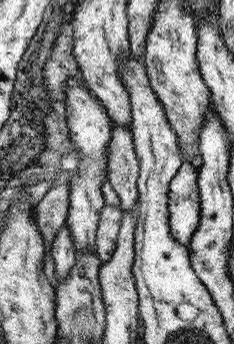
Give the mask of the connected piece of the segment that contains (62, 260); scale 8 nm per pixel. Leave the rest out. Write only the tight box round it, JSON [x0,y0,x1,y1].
[51,225,77,285]

